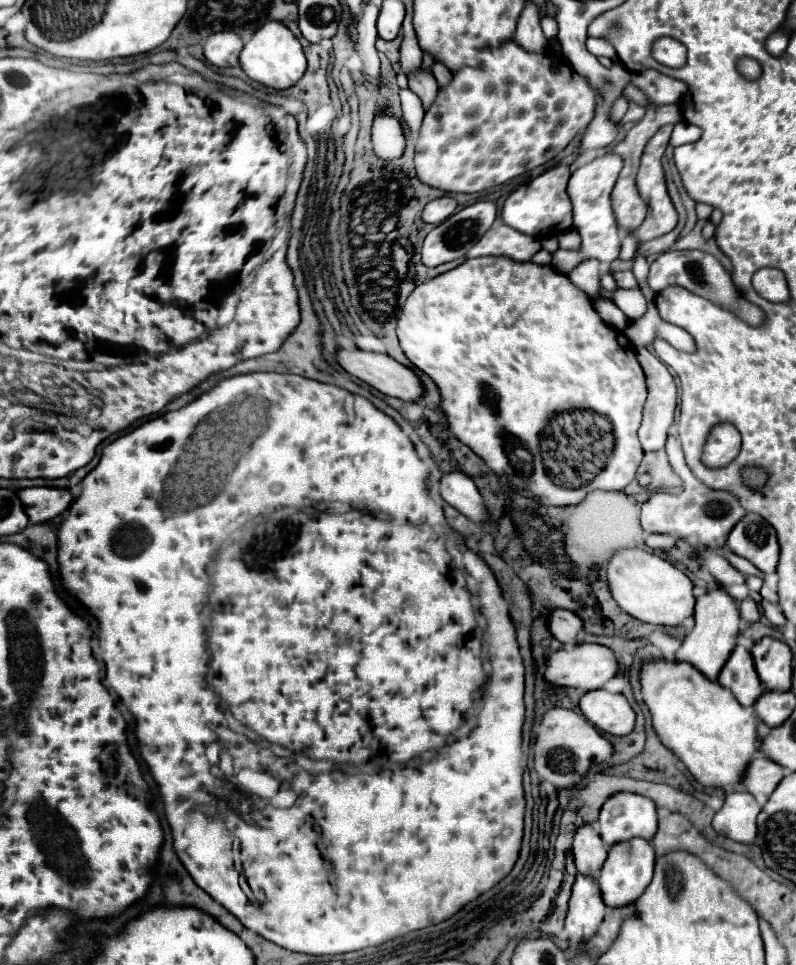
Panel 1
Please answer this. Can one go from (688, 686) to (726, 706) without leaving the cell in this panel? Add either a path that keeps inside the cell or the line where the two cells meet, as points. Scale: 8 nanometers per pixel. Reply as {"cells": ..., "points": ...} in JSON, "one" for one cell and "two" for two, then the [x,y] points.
{"cells":"one","points":[[703,704]]}

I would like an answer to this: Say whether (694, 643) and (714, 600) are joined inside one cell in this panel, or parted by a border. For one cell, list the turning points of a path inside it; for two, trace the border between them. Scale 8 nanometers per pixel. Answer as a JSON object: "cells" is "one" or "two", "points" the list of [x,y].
{"cells":"one","points":[[714,624]]}

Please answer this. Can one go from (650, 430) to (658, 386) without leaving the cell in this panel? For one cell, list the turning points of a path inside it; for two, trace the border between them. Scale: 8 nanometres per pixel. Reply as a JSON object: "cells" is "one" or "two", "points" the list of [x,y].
{"cells":"one","points":[[658,410]]}

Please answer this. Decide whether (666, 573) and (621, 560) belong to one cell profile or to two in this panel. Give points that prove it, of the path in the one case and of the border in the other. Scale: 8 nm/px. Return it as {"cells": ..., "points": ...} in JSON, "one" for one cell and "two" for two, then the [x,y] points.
{"cells":"one","points":[[642,571]]}

